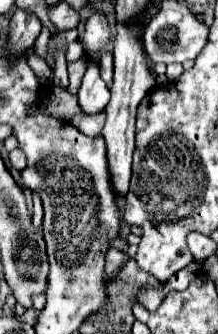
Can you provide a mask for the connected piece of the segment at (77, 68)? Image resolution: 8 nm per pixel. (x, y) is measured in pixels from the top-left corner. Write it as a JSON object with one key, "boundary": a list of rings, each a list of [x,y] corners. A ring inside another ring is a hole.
{"boundary":[[[77,59],[75,63],[69,63],[67,65],[67,71],[69,71],[69,91],[75,95],[77,93],[77,87],[79,87],[79,83],[81,83],[81,79],[83,79],[83,75],[85,75],[85,69],[87,69],[87,59]]]}

